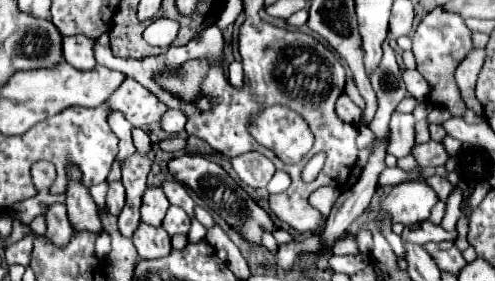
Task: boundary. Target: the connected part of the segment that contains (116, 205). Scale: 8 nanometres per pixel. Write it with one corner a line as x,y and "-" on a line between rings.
111,182
109,192
107,192
109,212
113,216
119,216
119,212
123,210
123,204
125,204
125,188
123,188
123,184
121,182

